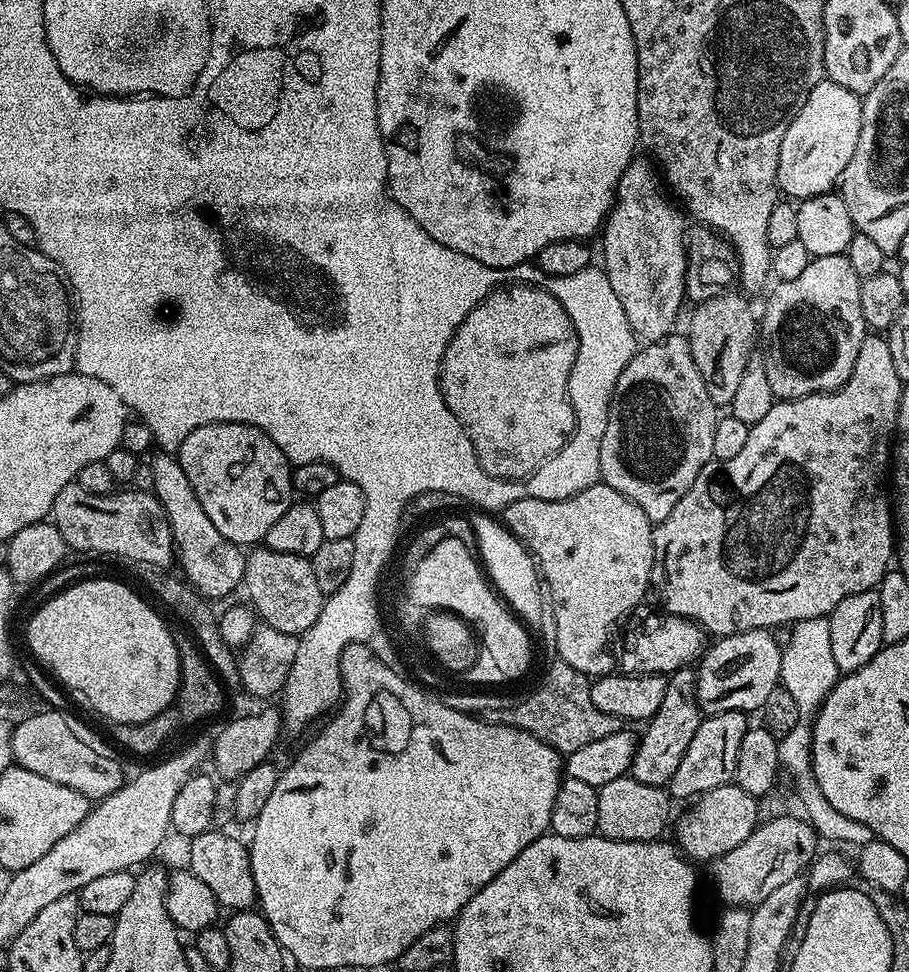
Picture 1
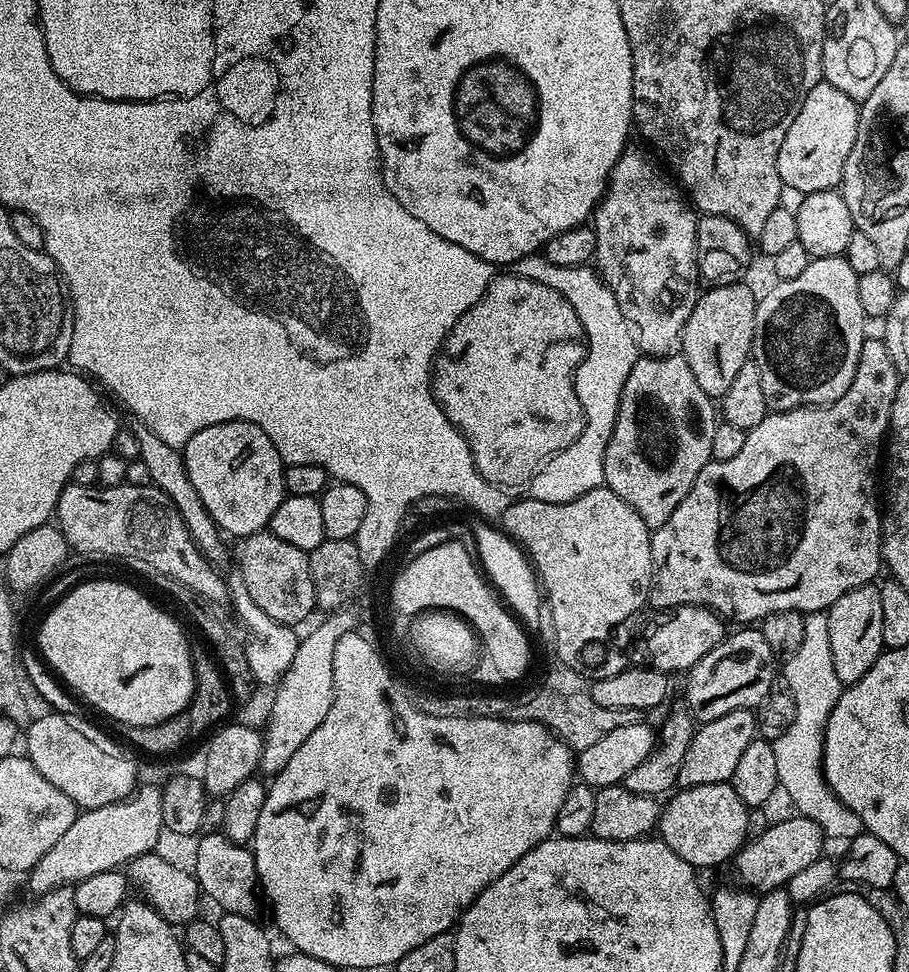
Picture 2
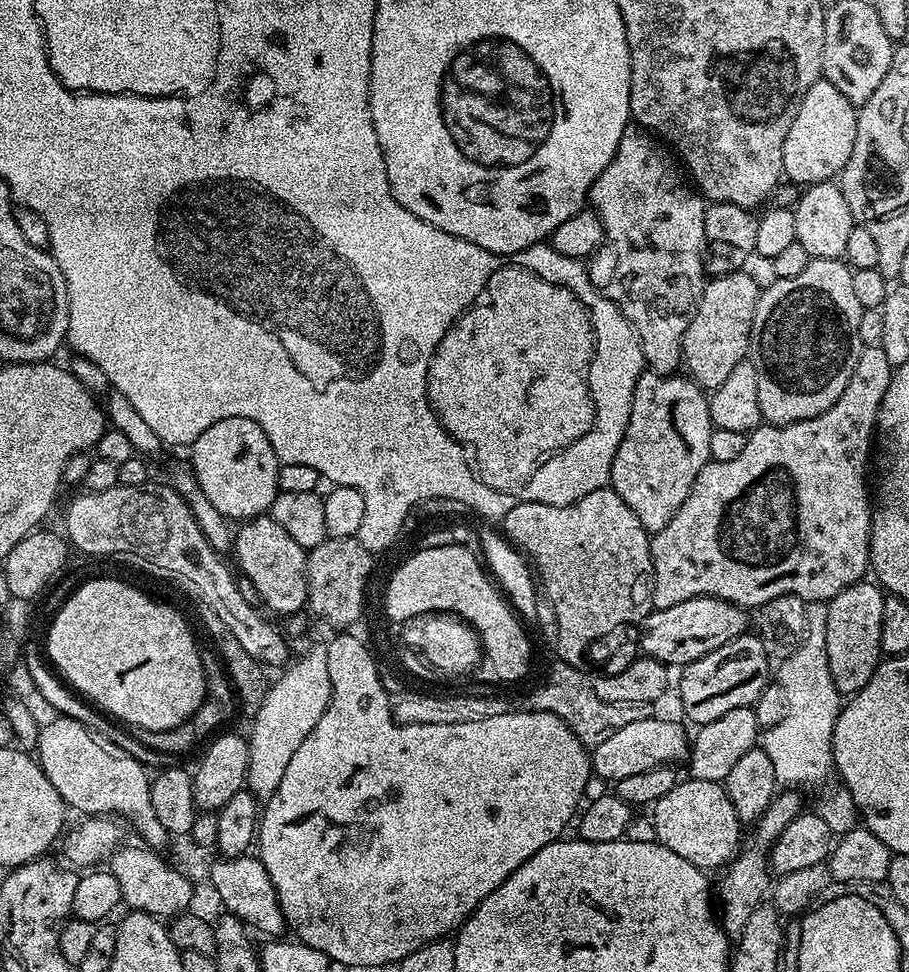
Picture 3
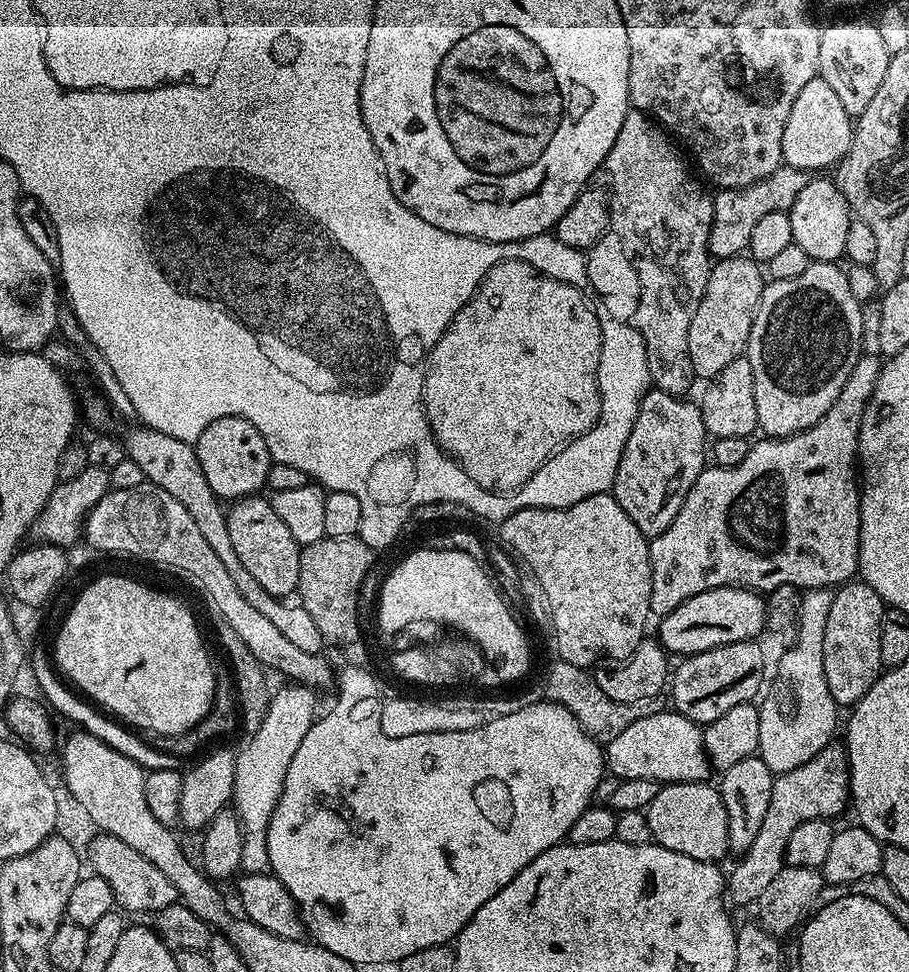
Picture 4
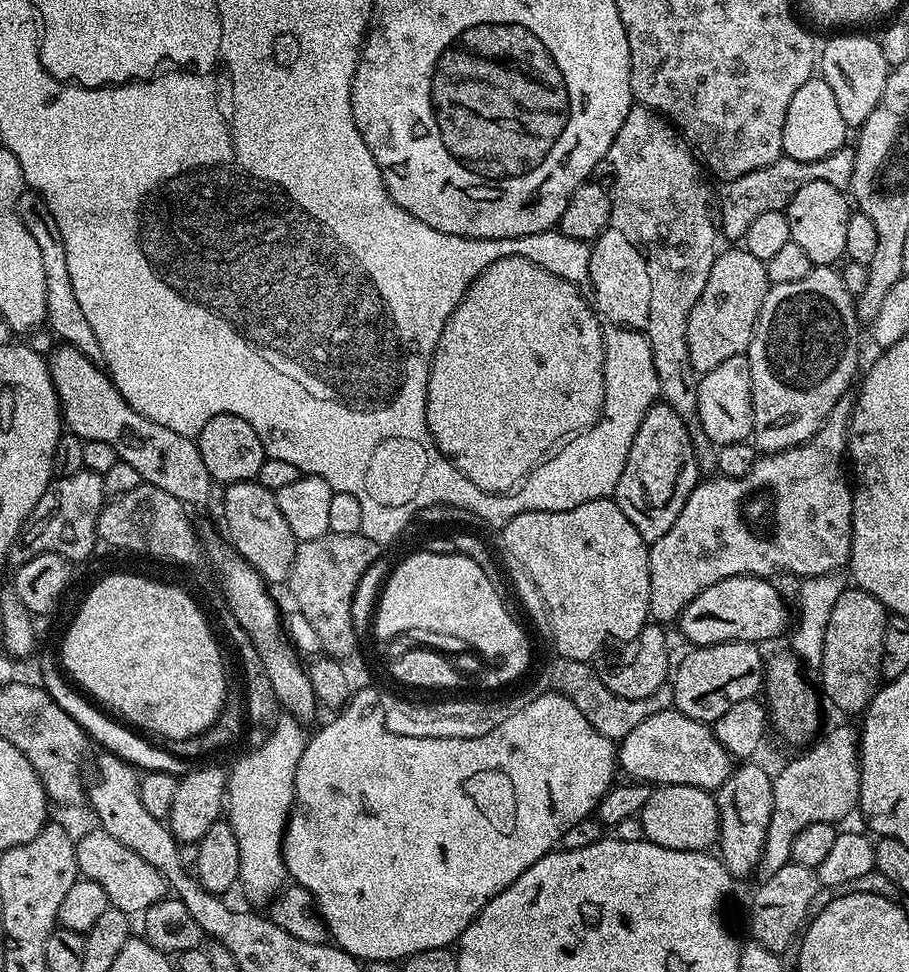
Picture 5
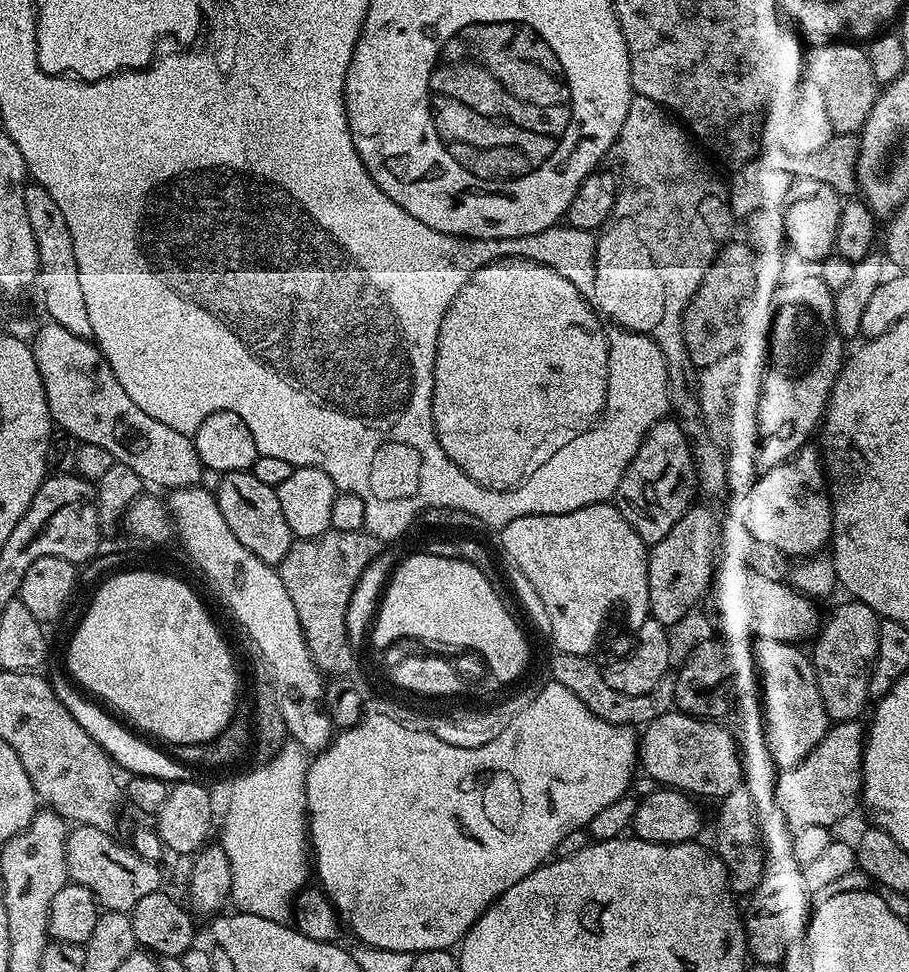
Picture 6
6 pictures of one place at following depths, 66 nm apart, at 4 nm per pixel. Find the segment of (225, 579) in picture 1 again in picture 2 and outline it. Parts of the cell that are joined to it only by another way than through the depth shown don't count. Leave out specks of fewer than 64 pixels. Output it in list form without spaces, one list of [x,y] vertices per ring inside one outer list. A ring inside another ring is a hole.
[[[133,419],[131,423],[130,430],[134,434],[134,438],[138,438],[140,460],[146,462],[152,483],[167,494],[170,502],[174,502],[178,514],[182,514],[182,522],[186,522],[190,534],[196,539],[196,545],[200,547],[201,554],[211,560],[213,564],[223,565],[223,560],[228,556],[227,550],[224,549],[225,537],[210,518],[206,506],[202,506],[202,498],[198,498],[198,490],[194,490],[194,485],[190,483],[181,449],[172,448],[166,442],[162,442],[162,438],[158,438],[158,434],[151,432],[142,421]]]

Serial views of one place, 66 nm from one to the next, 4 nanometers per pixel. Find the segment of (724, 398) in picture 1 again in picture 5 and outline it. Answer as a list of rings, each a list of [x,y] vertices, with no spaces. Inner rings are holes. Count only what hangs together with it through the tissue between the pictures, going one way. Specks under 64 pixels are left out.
[[[728,246],[717,255],[714,266],[710,266],[710,278],[706,278],[706,286],[694,302],[694,310],[690,310],[690,318],[686,322],[686,346],[690,350],[690,366],[698,374],[714,370],[726,358],[743,356],[748,351],[752,335],[758,322],[758,314],[762,310],[762,302],[769,290],[768,266],[765,261],[754,258],[743,246]]]

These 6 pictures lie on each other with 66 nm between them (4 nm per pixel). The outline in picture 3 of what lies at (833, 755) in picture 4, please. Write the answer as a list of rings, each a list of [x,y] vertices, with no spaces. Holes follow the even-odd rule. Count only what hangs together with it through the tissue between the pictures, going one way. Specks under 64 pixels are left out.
[[[784,790],[773,799],[771,806],[761,815],[755,825],[756,837],[752,840],[752,845],[745,847],[737,855],[731,864],[727,865],[724,877],[720,880],[720,900],[718,896],[718,919],[720,927],[724,930],[724,935],[729,938],[738,938],[742,930],[746,930],[746,921],[754,910],[765,903],[770,892],[770,853],[772,845],[777,838],[790,826],[794,817],[799,816],[802,811],[800,805],[801,793],[796,790]],[[748,848],[748,849],[747,849]],[[728,872],[728,873],[727,873]]]

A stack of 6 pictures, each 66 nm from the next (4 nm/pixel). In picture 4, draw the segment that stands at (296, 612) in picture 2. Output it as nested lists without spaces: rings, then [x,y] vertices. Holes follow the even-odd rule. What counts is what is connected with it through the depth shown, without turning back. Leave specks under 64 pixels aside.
[[[263,495],[243,496],[227,509],[230,543],[234,545],[234,554],[250,570],[251,575],[268,594],[279,598],[288,596],[300,587],[300,549],[302,545],[290,534],[282,518],[274,510],[271,499]]]

